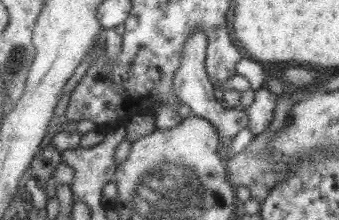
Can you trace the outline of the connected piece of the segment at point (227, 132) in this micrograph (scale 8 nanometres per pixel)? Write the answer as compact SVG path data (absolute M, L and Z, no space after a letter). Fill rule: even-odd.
M192 29L192 34L186 37L182 48L181 59L179 60L178 70L174 73L172 79L172 94L178 103L189 106L190 114L208 120L216 133L218 133L218 140L222 141L222 146L226 150L227 157L230 158L234 152L231 149L231 141L234 135L242 128L247 126L248 117L243 109L224 107L220 100L214 97L213 84L206 75L205 57L206 57L206 33L198 29Z

